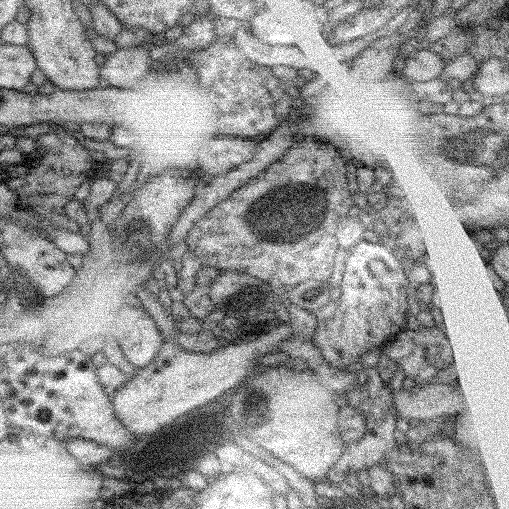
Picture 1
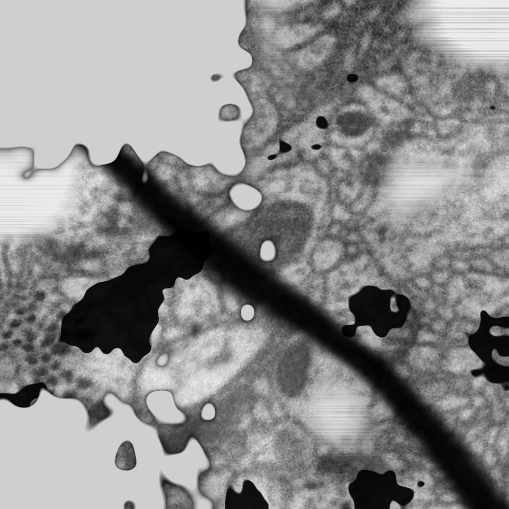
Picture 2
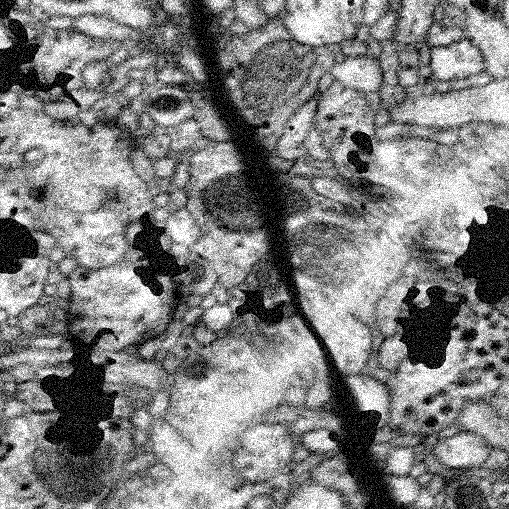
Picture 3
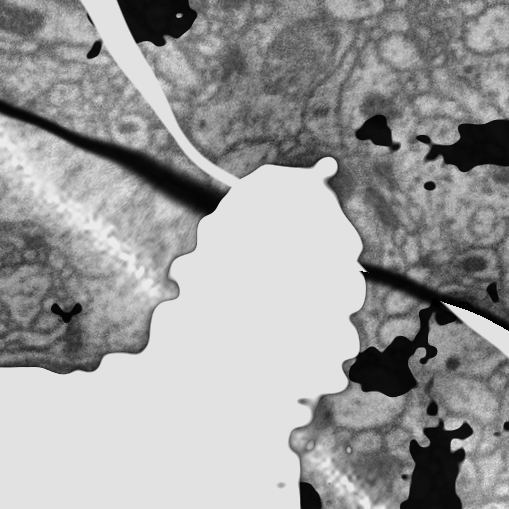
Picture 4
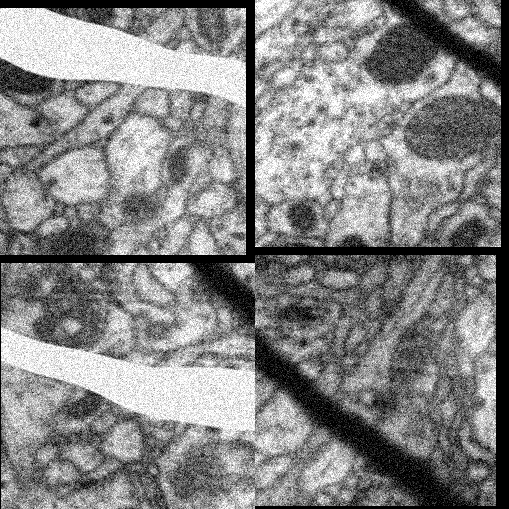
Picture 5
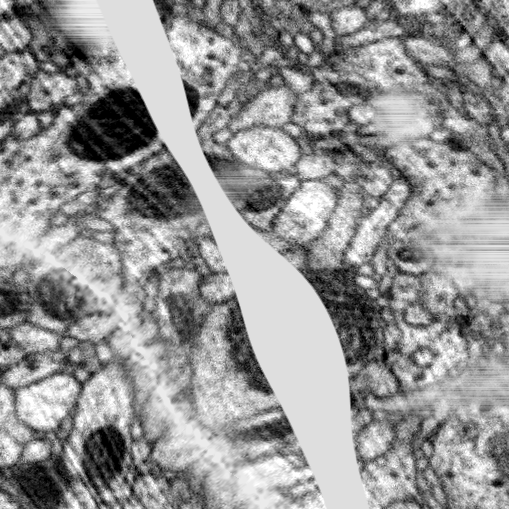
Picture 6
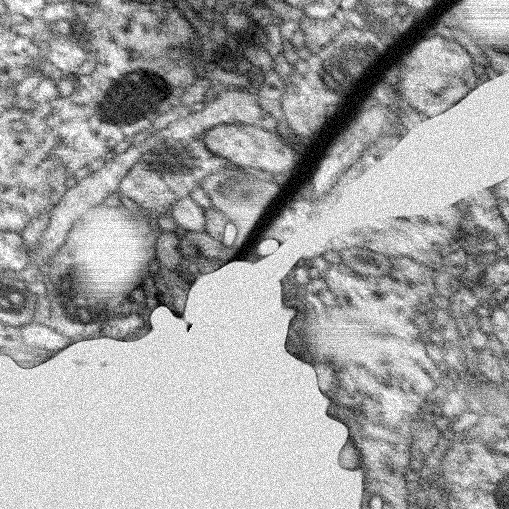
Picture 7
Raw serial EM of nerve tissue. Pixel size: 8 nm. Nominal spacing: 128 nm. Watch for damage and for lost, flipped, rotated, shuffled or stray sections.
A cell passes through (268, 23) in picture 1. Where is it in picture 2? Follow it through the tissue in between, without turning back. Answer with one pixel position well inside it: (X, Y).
(285, 37)

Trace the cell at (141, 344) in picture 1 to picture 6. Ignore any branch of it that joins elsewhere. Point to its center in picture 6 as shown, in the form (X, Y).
(99, 449)

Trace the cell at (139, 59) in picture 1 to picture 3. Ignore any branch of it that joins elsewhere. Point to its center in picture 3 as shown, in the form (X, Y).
(363, 73)

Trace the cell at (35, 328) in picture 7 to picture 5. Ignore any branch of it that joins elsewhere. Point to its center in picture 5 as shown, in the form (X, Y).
(63, 113)

